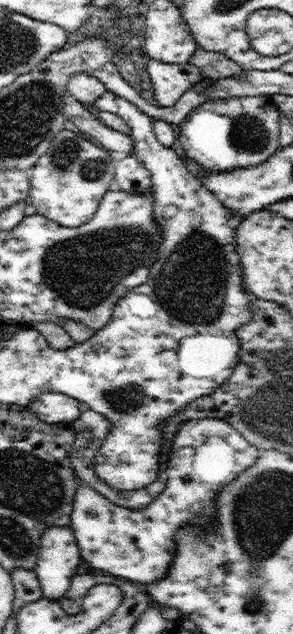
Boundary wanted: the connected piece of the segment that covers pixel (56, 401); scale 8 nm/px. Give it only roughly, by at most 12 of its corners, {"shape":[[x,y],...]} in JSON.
{"shape":[[41,393],[27,408],[41,420],[74,423],[79,401],[65,393]]}

